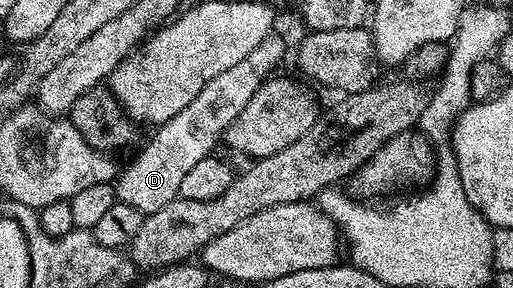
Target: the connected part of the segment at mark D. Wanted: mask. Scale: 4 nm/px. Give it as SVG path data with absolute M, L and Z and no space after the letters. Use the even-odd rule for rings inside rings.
M278 34L268 35L246 60L208 81L202 92L198 92L198 96L194 96L194 100L190 100L178 116L159 126L153 133L156 135L141 148L140 155L125 170L123 167L119 171L114 182L117 199L130 204L130 208L138 208L138 212L153 214L158 212L158 208L166 208L170 200L181 197L182 180L186 180L190 168L215 151L213 148L216 142L219 143L223 132L246 108L254 92L271 77L285 52L286 46Z

